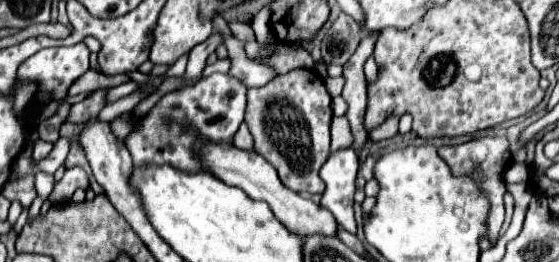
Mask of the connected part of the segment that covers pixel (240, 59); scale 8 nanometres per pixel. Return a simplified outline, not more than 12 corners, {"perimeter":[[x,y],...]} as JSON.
{"perimeter":[[223,16],[215,28],[233,46],[229,76],[247,88],[265,86],[275,76],[269,66],[245,56],[245,42],[231,36]]}

